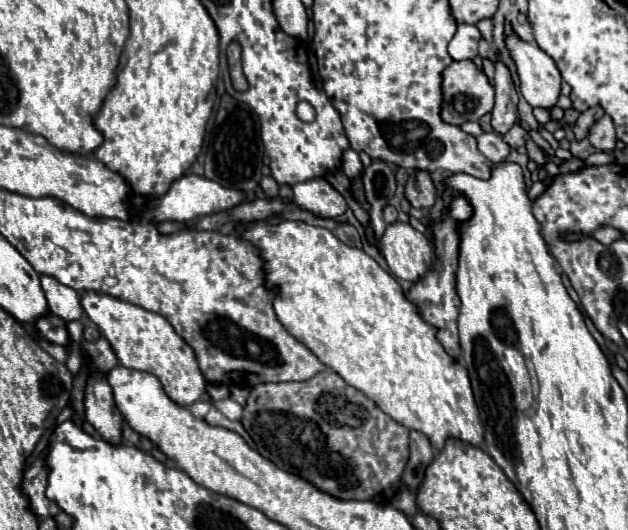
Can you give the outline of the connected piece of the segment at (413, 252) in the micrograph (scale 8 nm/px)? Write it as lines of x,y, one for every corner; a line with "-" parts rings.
389,224
381,238
379,250
391,272
401,280
417,282
433,266
433,250
429,240
411,224

